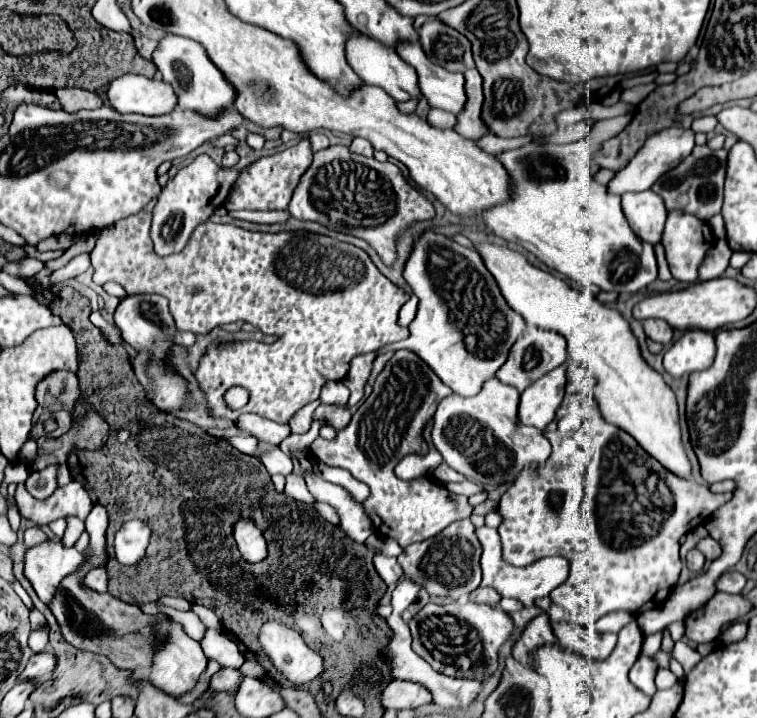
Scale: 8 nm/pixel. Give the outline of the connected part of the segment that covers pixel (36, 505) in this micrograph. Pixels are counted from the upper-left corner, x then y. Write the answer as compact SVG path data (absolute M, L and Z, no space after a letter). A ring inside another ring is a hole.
M72 480L70 486L56 488L56 492L50 498L38 500L32 494L28 494L24 484L20 484L16 488L16 504L20 508L20 514L38 526L46 526L52 520L64 518L68 514L76 514L80 518L86 518L88 512L92 510L90 494L76 480ZM70 486L72 486L72 494L70 494ZM86 502L88 502L88 506L86 506Z

